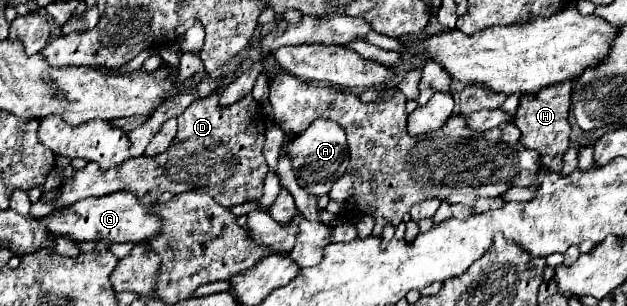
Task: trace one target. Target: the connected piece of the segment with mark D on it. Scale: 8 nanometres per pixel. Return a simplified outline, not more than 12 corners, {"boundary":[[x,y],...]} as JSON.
{"boundary":[[246,94],[198,98],[158,156],[90,162],[54,204],[136,192],[206,192],[220,206],[262,198],[266,120]]}

